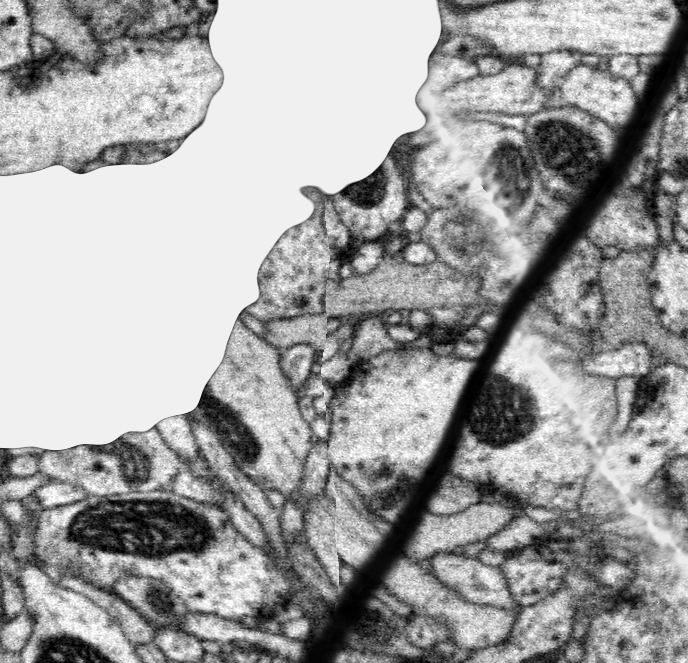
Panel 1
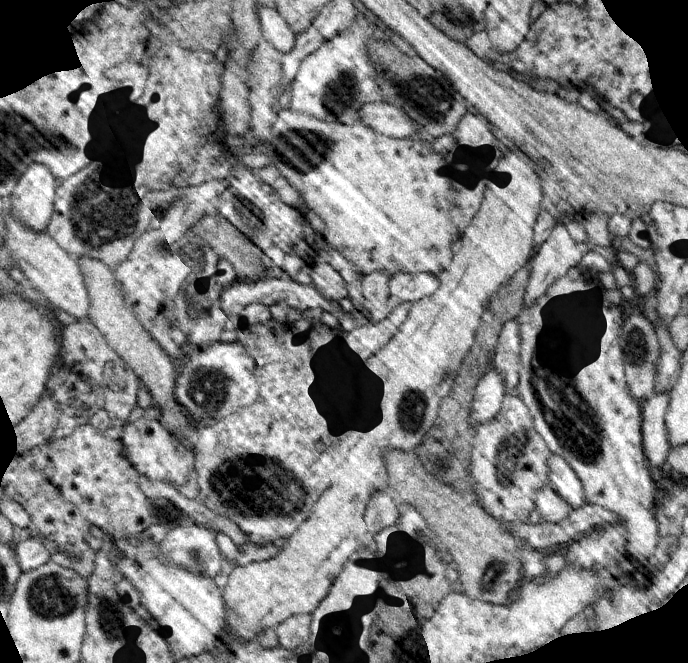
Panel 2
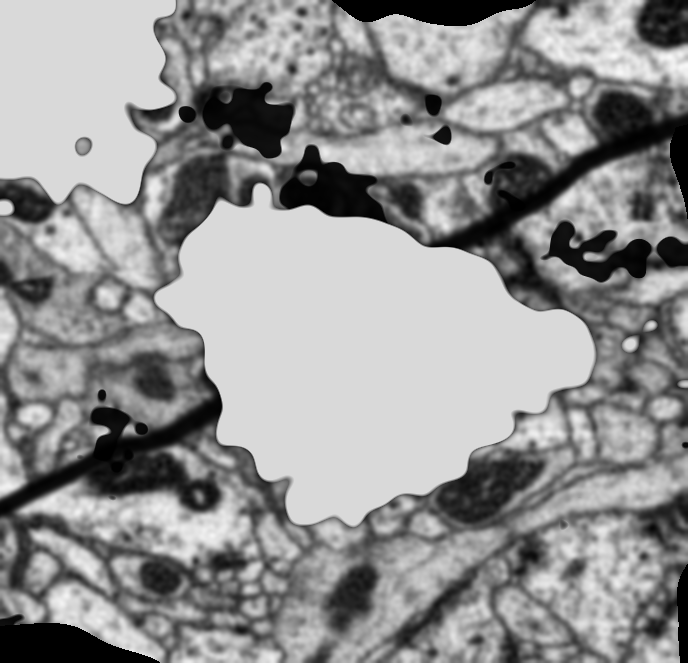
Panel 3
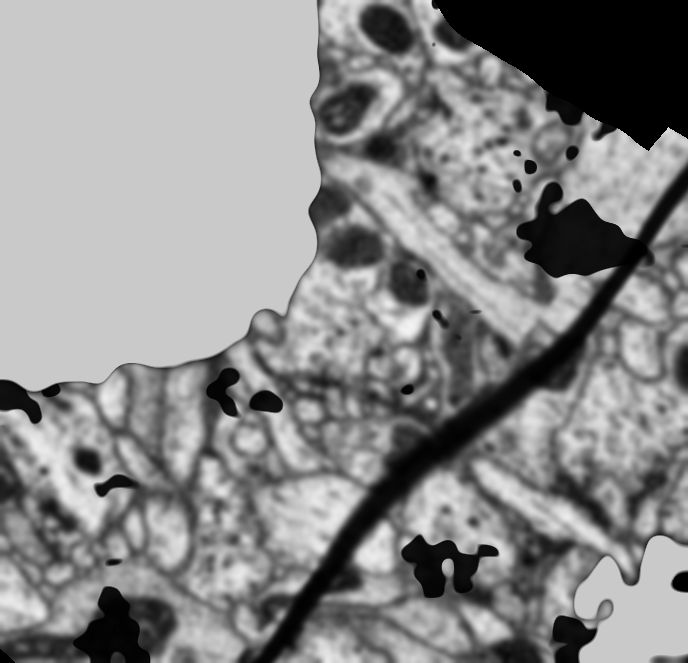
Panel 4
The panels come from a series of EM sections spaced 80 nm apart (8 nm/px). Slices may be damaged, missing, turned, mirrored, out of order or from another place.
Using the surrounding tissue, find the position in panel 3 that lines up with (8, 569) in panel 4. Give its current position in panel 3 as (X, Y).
(223, 639)

